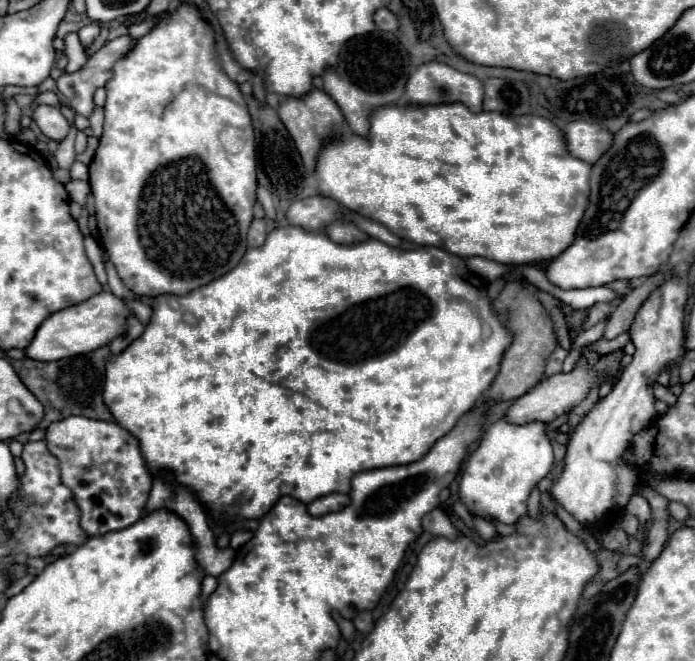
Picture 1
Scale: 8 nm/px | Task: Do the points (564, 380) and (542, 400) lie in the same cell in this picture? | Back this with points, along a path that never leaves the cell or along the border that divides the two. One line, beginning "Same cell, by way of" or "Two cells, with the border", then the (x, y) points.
Same cell, by way of (552, 387)

